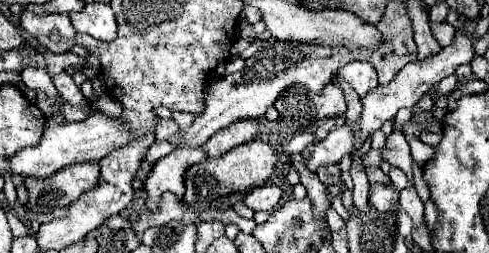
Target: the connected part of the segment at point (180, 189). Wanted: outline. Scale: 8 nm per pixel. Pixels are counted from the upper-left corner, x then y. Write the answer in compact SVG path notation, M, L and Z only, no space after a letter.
M177 148L169 156L161 158L153 166L149 178L145 180L145 192L147 192L145 206L151 208L151 212L155 212L165 192L175 194L177 200L183 198L183 192L185 192L183 176L187 168L203 160L207 160L207 154L203 152L203 148Z

